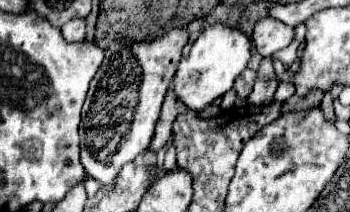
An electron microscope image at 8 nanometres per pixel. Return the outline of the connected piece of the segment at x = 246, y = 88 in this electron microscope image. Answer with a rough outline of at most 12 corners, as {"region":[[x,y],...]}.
{"region":[[246,68],[235,79],[233,89],[247,97],[253,89],[257,71]]}

